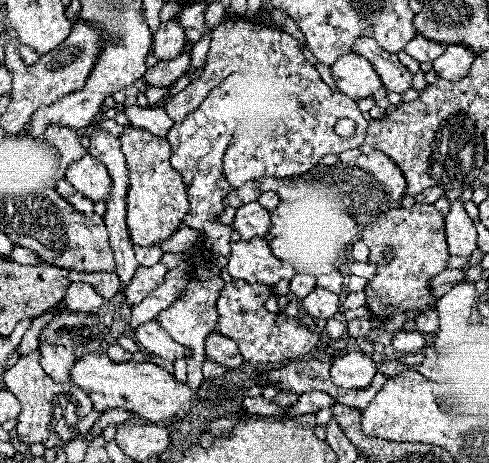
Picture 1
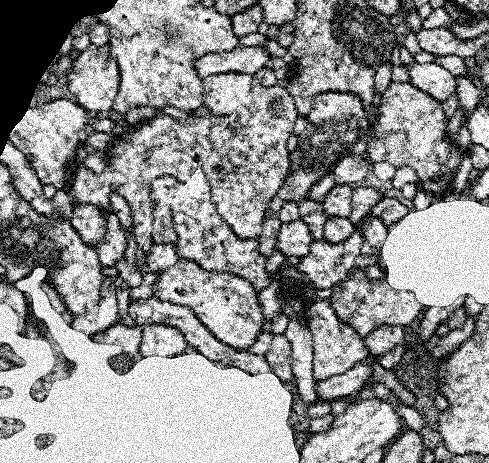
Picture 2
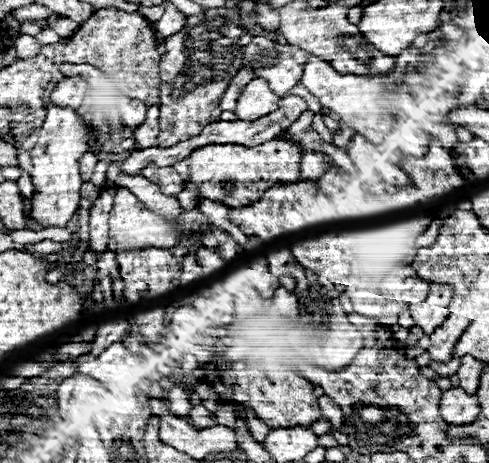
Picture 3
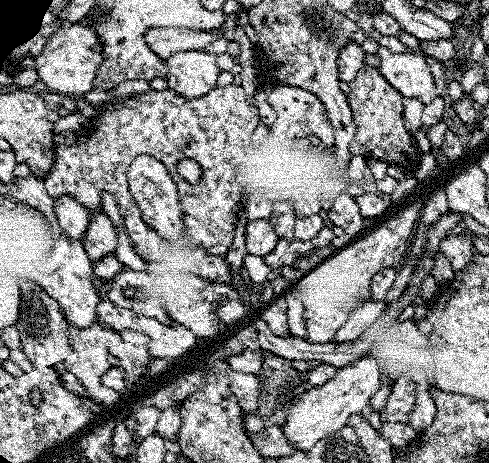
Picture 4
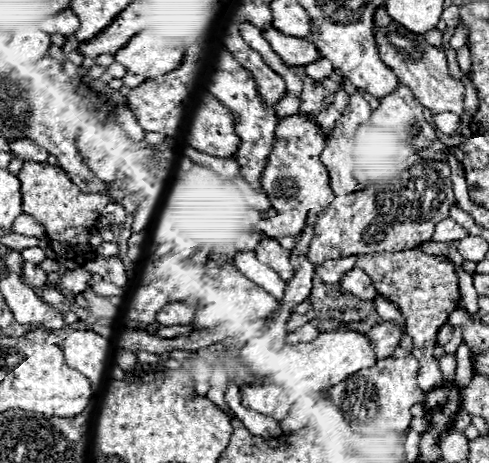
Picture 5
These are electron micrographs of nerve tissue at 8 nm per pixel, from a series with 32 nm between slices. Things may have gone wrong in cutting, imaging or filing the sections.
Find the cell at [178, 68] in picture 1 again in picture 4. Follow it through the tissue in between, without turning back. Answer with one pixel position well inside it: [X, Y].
[102, 236]

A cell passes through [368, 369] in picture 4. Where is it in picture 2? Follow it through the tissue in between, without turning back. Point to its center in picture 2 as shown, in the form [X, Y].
[364, 425]

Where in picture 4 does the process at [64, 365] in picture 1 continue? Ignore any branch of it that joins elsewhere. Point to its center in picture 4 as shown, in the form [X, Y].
[272, 442]

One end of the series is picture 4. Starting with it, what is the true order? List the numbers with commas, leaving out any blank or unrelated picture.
4, 5, 3, 2, 1

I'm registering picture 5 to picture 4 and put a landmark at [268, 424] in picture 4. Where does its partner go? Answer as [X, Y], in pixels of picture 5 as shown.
[377, 321]

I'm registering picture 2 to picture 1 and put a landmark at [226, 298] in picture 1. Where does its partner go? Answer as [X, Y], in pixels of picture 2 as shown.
[342, 305]

